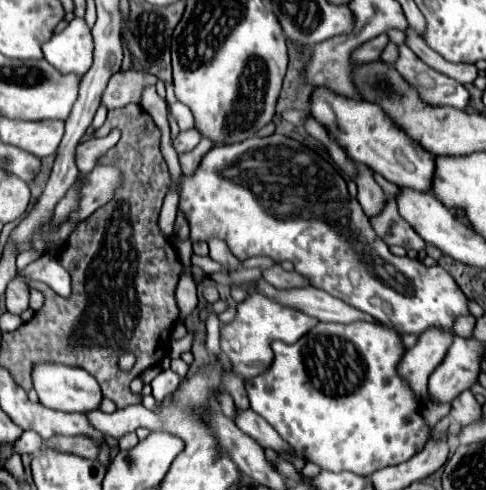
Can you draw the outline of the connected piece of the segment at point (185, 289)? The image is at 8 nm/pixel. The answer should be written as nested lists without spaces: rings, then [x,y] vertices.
[[[187,266],[179,278],[179,284],[175,290],[175,300],[177,300],[177,308],[179,308],[177,322],[183,324],[183,320],[197,308],[197,288],[195,288],[195,278],[191,274],[191,266]]]

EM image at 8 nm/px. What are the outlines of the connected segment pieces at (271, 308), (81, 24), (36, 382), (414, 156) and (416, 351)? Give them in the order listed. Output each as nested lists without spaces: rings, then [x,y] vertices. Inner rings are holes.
[[[253,292],[241,304],[237,304],[237,310],[239,310],[239,316],[235,316],[235,320],[221,330],[223,334],[221,352],[229,358],[229,362],[233,364],[233,370],[241,374],[245,380],[267,370],[267,366],[273,360],[273,352],[271,352],[273,340],[283,340],[285,344],[293,344],[319,322],[317,318],[309,318],[307,314],[295,308],[289,308],[273,298],[267,298],[265,294],[259,294],[259,292],[257,294]]]
[[[73,18],[67,28],[43,44],[43,58],[61,72],[83,76],[93,58],[91,30],[83,18]]]
[[[39,362],[37,366],[31,368],[31,380],[33,388],[39,396],[39,402],[51,410],[61,410],[61,412],[91,412],[97,410],[103,394],[97,384],[97,380],[81,370],[73,368],[67,364],[53,364],[53,362]]]
[[[315,88],[311,98],[311,114],[319,120],[325,128],[329,128],[329,136],[345,148],[345,152],[373,168],[373,172],[381,174],[385,180],[401,186],[411,188],[417,192],[429,194],[433,190],[435,180],[435,158],[429,154],[421,144],[417,144],[401,126],[397,126],[389,114],[373,102],[365,100],[349,100],[339,96],[327,88]]]
[[[429,328],[423,332],[413,348],[409,348],[401,362],[397,364],[399,376],[407,382],[417,402],[427,398],[427,378],[445,358],[453,336],[439,328]]]

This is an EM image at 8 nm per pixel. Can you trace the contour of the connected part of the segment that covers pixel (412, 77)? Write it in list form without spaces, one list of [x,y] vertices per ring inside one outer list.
[[[399,44],[399,58],[395,68],[401,76],[417,90],[421,100],[429,106],[451,106],[457,110],[467,110],[469,92],[457,80],[429,68],[411,48]]]

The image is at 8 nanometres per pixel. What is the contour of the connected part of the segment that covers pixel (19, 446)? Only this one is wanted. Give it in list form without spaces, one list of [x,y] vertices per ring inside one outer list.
[[[27,430],[27,432],[23,432],[23,436],[13,444],[13,448],[15,448],[17,454],[33,454],[33,452],[37,452],[37,450],[41,448],[41,444],[43,444],[41,436],[37,436],[37,432],[33,432],[33,430]]]

